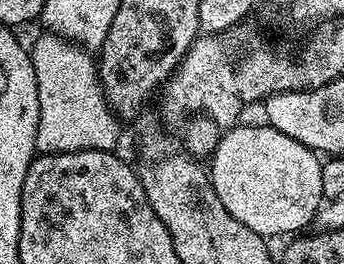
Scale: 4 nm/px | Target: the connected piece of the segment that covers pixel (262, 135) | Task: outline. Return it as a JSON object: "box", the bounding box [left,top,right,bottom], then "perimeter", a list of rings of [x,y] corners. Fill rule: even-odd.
{"box":[210,126,325,237],"perimeter":[[[244,126],[231,127],[210,156],[212,188],[218,193],[218,201],[226,205],[230,217],[259,235],[292,237],[303,232],[325,202],[321,156],[273,127]]]}

